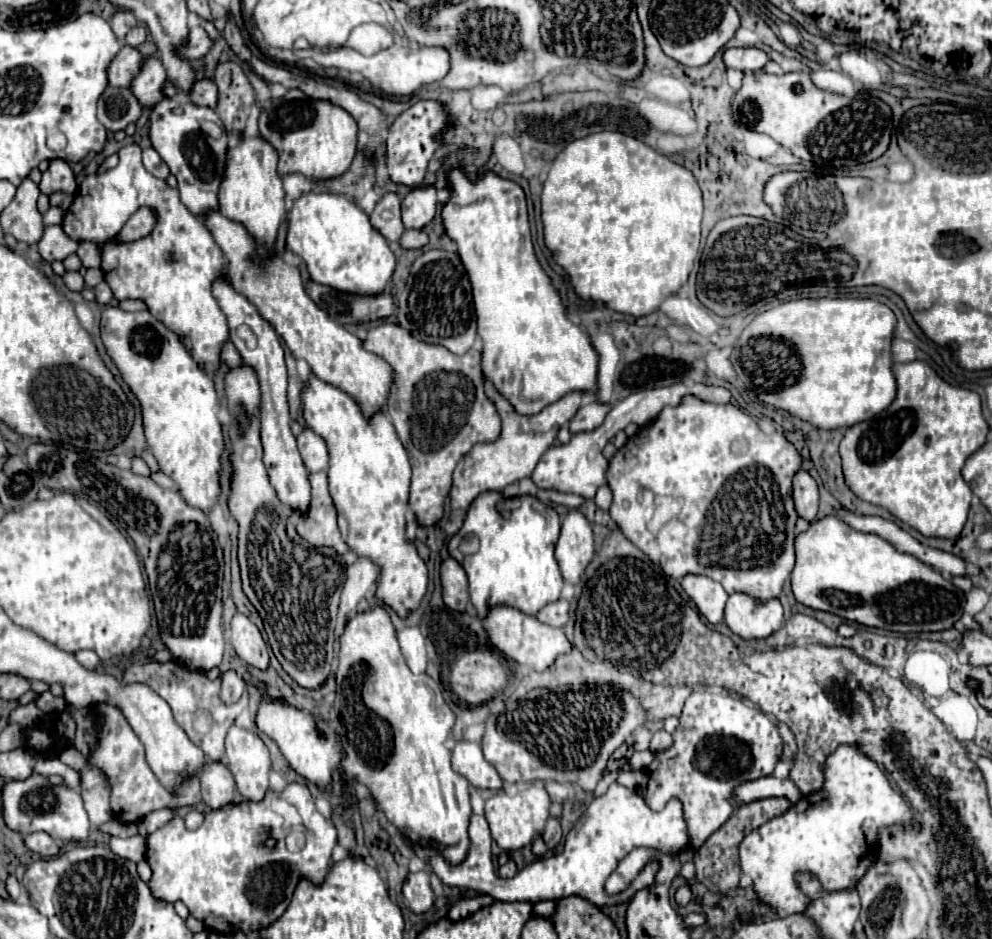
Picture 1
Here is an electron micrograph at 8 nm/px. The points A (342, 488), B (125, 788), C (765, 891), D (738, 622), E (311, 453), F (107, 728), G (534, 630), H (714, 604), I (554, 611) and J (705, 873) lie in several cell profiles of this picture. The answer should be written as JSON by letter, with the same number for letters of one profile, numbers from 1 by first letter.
{"A":1,"B":2,"C":3,"D":4,"E":5,"F":2,"G":6,"H":7,"I":8,"J":9}

